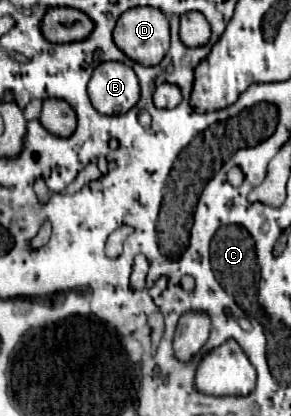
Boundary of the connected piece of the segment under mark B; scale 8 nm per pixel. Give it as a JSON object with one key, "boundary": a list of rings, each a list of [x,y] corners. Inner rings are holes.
{"boundary":[[[101,62],[89,80],[89,98],[101,114],[125,114],[139,100],[139,80],[123,62]]]}

